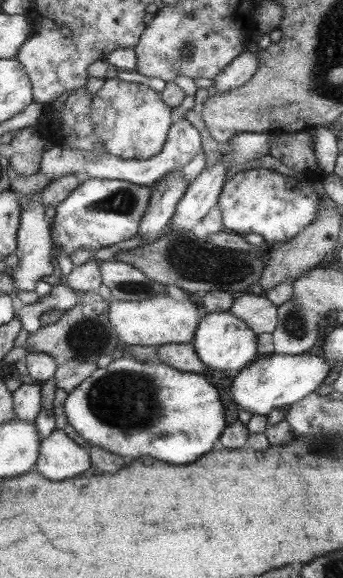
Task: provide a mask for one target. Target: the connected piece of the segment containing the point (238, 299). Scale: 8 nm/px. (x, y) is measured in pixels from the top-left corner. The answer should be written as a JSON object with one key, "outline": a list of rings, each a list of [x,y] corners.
{"outline":[[[249,291],[234,295],[228,311],[244,320],[257,334],[271,334],[279,322],[277,308],[271,304],[271,301],[265,296],[252,294]]]}

